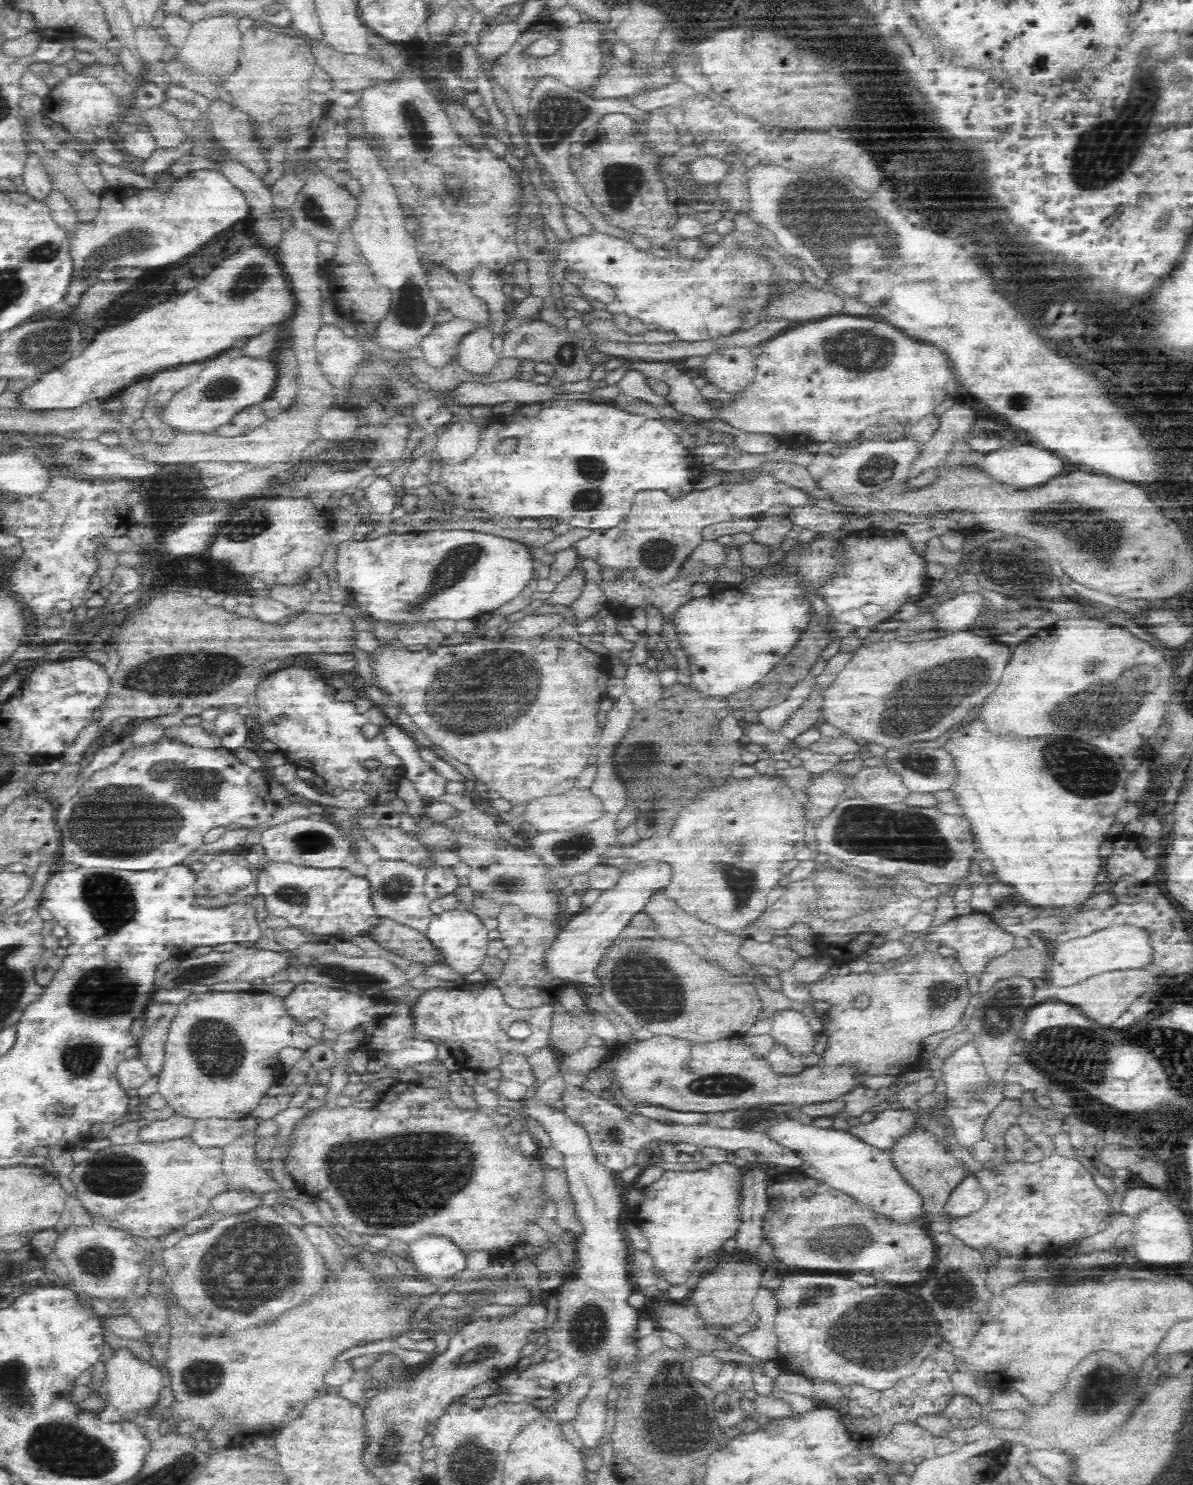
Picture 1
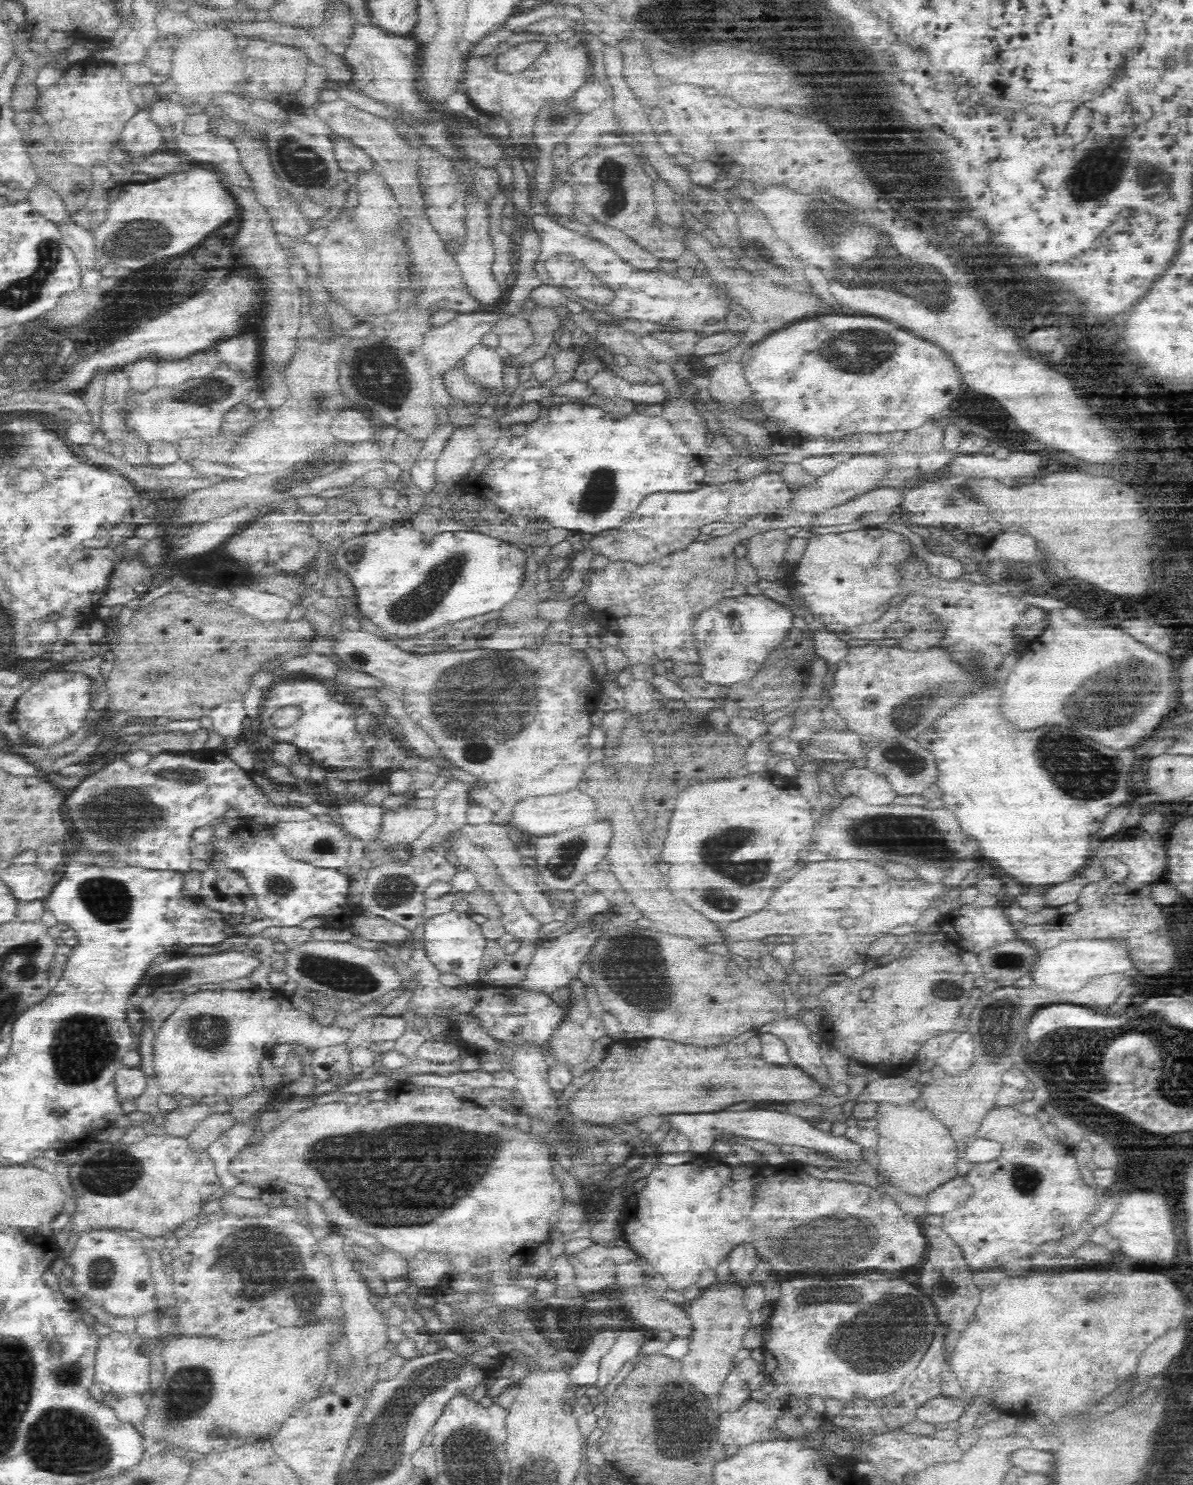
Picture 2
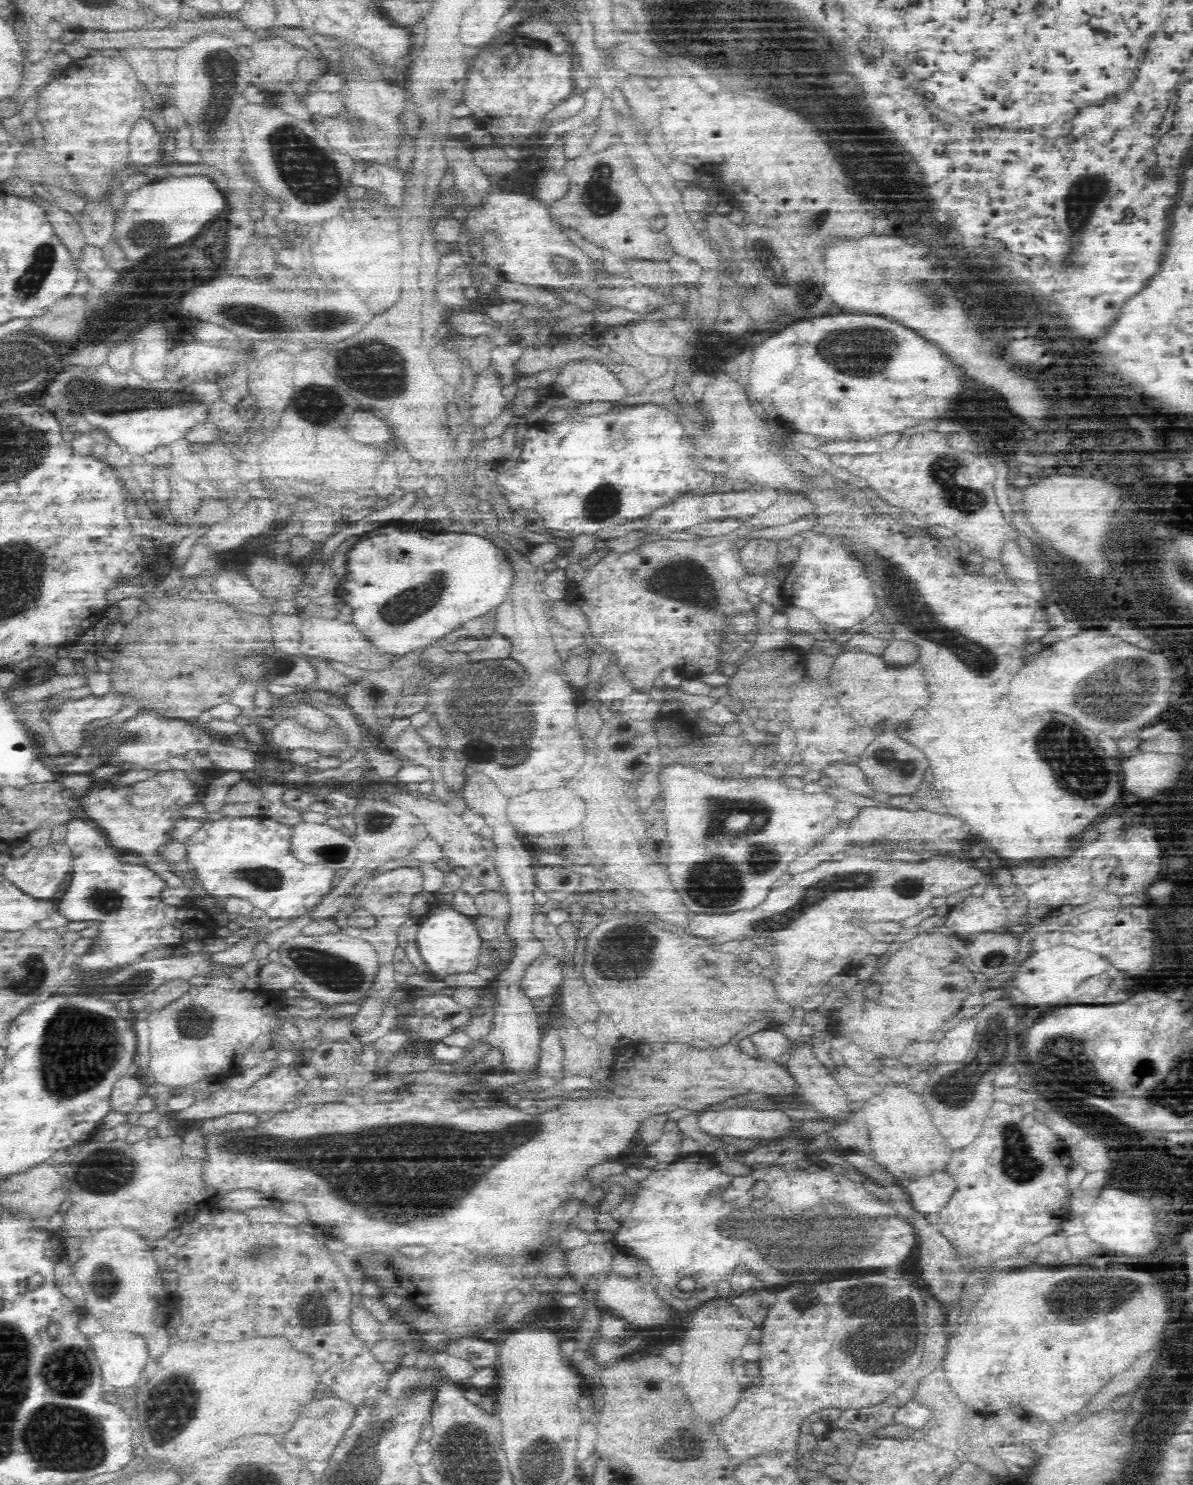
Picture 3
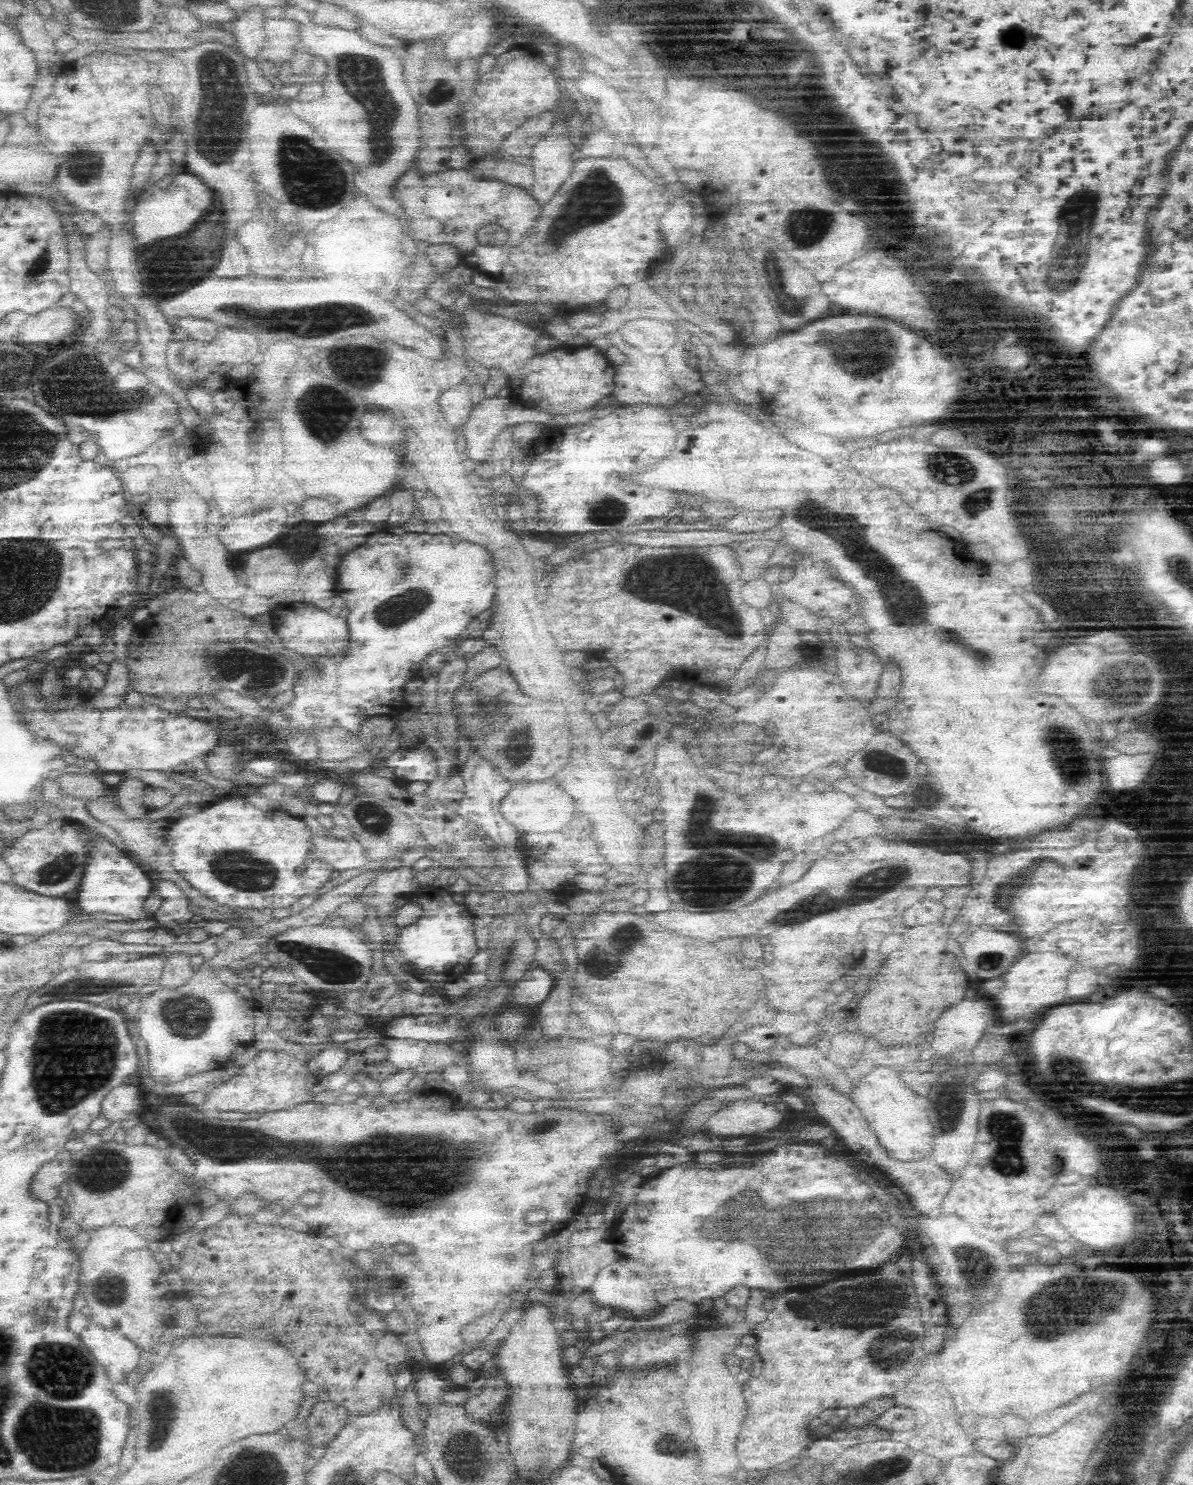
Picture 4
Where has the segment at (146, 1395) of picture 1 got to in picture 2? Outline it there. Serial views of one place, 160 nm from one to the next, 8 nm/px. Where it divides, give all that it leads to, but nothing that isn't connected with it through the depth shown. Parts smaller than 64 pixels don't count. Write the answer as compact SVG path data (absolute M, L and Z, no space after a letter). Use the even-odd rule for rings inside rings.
M136 1329L132 1332L112 1332L100 1337L95 1355L95 1383L89 1388L94 1400L103 1400L104 1393L100 1389L102 1385L109 1388L109 1392L116 1394L118 1398L130 1396L134 1392L138 1394L138 1390L140 1390L140 1394L149 1392L148 1368L150 1368L150 1360L149 1356L142 1352L143 1340Z

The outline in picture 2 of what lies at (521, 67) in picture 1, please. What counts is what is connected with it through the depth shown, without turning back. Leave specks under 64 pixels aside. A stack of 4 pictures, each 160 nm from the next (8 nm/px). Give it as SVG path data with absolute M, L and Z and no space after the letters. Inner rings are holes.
M526 32L513 34L488 56L469 54L461 87L466 92L470 104L480 113L487 114L489 118L501 116L505 120L509 128L509 143L529 144L533 140L539 109L568 102L569 98L591 79L590 57L587 44L580 36L560 40L552 36L534 36ZM532 41L545 42L545 50L524 72L506 74L495 67L499 54L504 54L516 45Z

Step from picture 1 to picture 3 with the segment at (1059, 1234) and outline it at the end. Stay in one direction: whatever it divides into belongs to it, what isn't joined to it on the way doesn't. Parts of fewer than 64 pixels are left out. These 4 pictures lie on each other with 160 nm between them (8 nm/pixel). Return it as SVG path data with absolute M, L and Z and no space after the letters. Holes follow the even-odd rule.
M993 1101L990 1108L987 1110L985 1121L983 1122L982 1130L976 1137L976 1140L969 1144L966 1148L963 1148L958 1155L952 1155L948 1164L946 1164L945 1171L954 1179L955 1189L952 1193L950 1202L946 1204L946 1208L942 1208L938 1214L940 1214L940 1226L942 1226L942 1234L950 1240L952 1246L958 1246L958 1250L966 1256L974 1255L978 1256L980 1260L1004 1260L1004 1258L1010 1258L1014 1254L1020 1252L1020 1244L1036 1244L1038 1240L1042 1240L1044 1236L1050 1236L1056 1232L1058 1224L1064 1220L1064 1214L1062 1210L1066 1212L1068 1210L1068 1187L1064 1188L1064 1176L1068 1174L1068 1168L1070 1168L1070 1158L1068 1158L1068 1152L1060 1152L1060 1140L1056 1140L1056 1135L1052 1134L1050 1129L1044 1122L1038 1122L1036 1116L1032 1115L1032 1111L1029 1107L1014 1106L1000 1101Z

